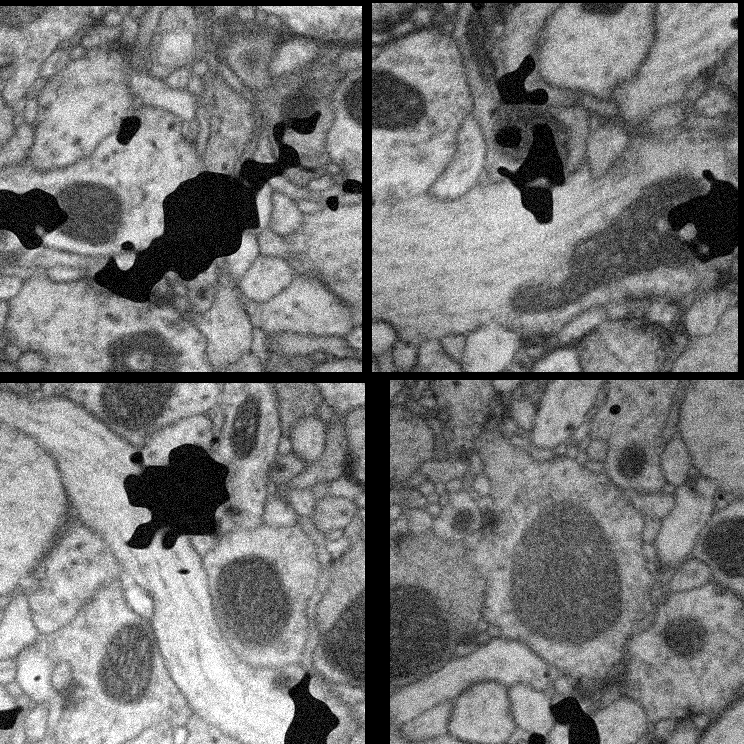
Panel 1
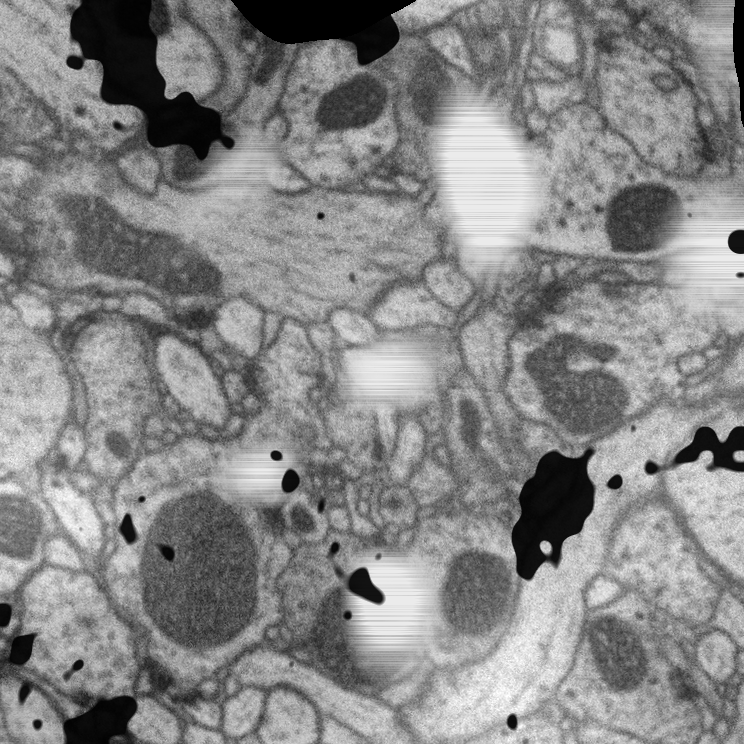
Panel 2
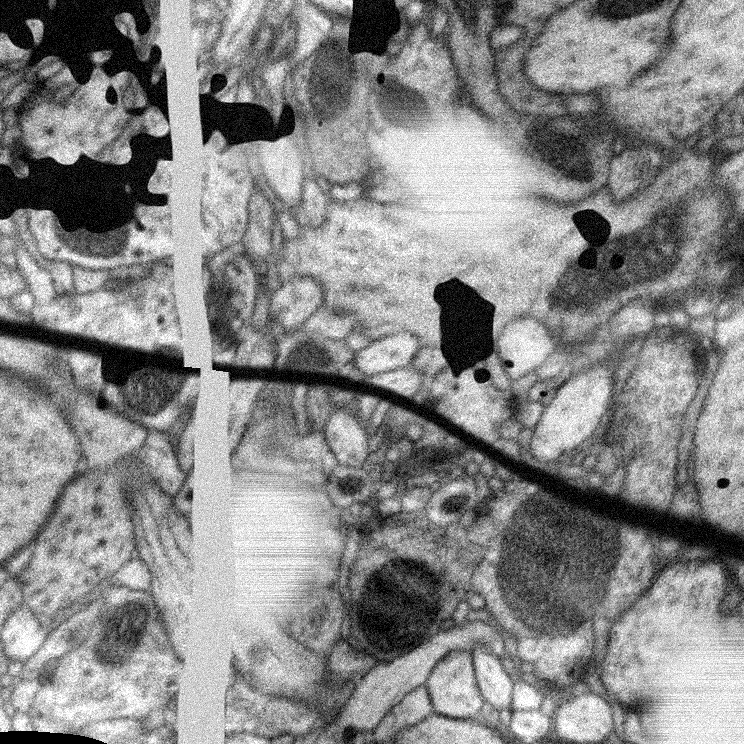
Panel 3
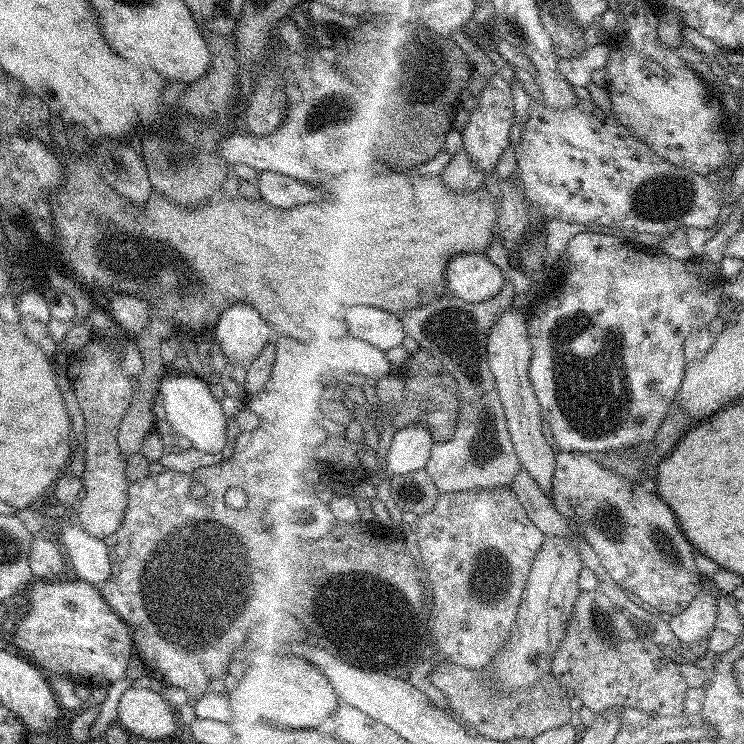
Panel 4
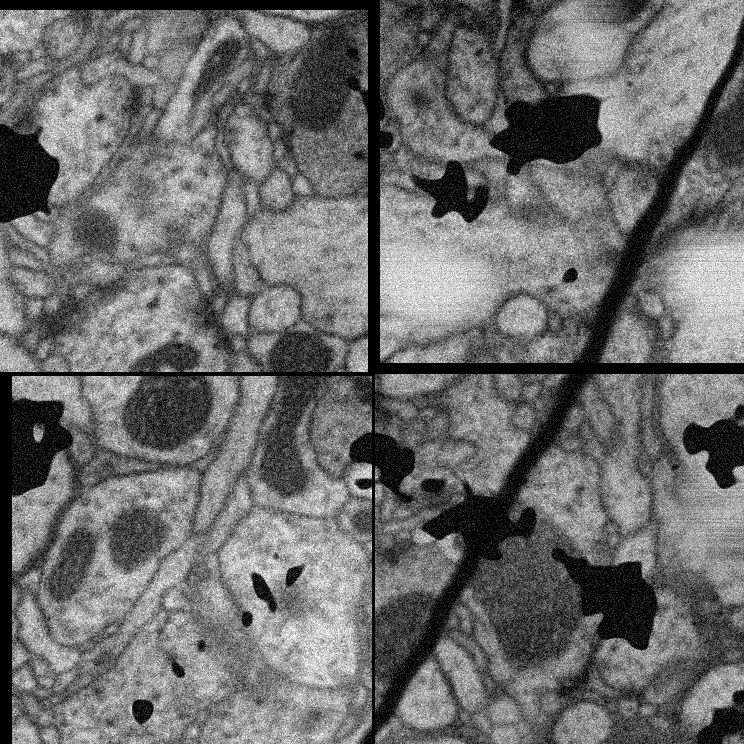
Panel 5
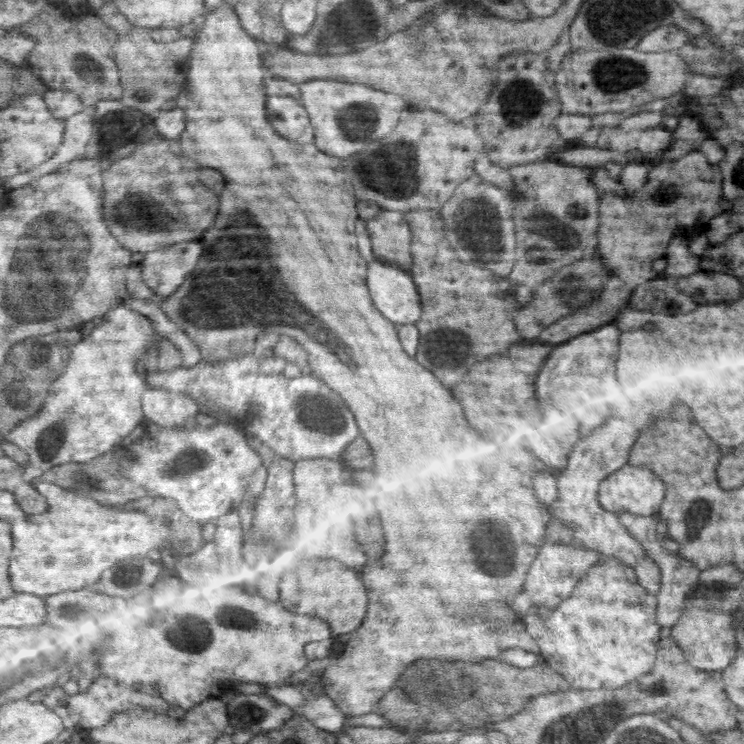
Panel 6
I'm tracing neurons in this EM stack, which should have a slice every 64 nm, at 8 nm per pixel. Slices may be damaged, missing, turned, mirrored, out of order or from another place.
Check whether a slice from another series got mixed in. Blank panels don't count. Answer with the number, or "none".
6

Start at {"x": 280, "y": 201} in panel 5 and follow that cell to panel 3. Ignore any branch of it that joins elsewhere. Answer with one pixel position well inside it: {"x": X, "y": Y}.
{"x": 313, "y": 212}

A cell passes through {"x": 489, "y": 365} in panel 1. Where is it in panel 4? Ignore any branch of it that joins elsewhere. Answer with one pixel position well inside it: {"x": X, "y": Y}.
{"x": 240, "y": 334}

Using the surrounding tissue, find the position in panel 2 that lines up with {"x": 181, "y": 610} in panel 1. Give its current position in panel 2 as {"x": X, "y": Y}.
{"x": 553, "y": 601}

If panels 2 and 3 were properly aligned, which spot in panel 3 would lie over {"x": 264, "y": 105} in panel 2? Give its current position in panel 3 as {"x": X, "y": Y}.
{"x": 484, "y": 103}

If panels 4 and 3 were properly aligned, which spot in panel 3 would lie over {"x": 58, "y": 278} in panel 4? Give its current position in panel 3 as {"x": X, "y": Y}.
{"x": 708, "y": 278}

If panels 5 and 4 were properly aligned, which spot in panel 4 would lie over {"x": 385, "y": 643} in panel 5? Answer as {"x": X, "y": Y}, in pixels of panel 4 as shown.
{"x": 392, "y": 625}

